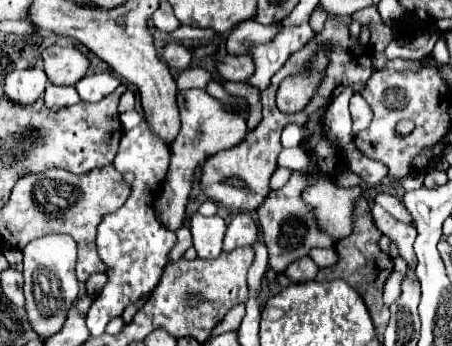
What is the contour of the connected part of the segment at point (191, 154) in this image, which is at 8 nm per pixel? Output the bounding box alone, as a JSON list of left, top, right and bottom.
[154,88,248,232]

